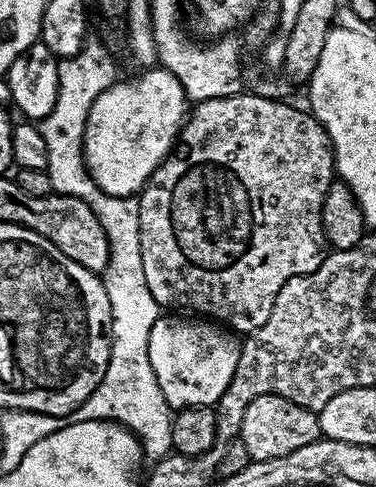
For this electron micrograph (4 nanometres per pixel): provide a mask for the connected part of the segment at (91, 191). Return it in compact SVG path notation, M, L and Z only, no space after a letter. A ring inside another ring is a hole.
M94 39L87 40L82 50L75 57L64 57L58 63L58 94L56 95L56 107L48 111L46 117L41 118L40 128L44 135L44 144L48 147L48 163L46 174L52 179L54 192L79 197L100 219L104 231L110 240L110 262L106 265L104 280L108 299L112 307L112 327L110 328L110 362L102 381L92 391L92 395L76 411L69 415L70 421L84 423L85 421L116 421L119 425L125 425L135 437L138 438L143 454L151 457L151 462L164 461L172 453L172 407L164 399L164 391L152 371L152 363L148 359L148 339L156 319L160 315L160 307L156 299L152 299L152 291L148 291L148 283L144 283L144 259L140 259L140 219L138 218L138 202L126 197L113 197L105 193L103 186L95 178L90 176L86 169L86 162L82 156L82 142L86 139L86 120L88 111L92 111L92 103L104 90L114 84L119 76L118 69L114 66L114 57Z

